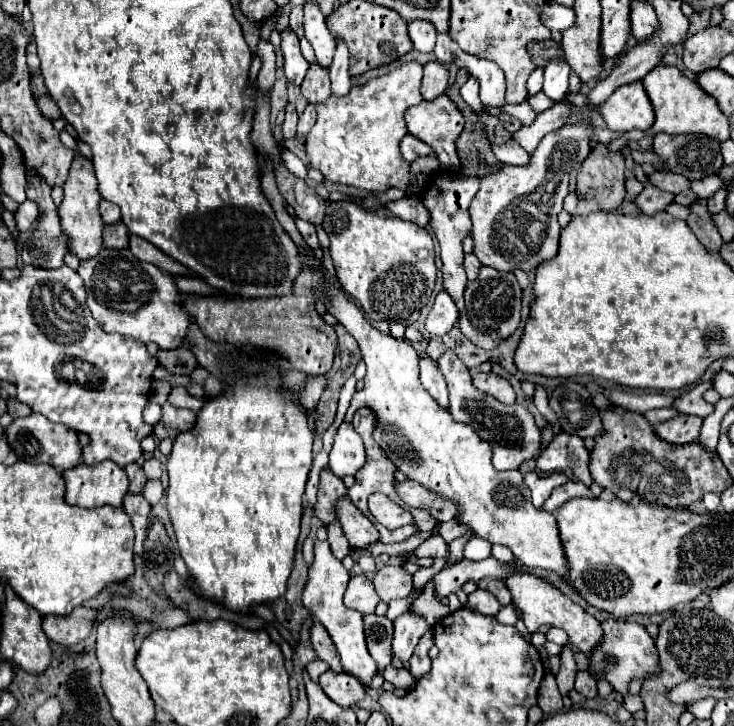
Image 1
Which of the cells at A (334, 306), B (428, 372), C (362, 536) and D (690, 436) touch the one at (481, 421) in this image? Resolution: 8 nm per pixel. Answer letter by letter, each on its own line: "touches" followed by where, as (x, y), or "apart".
A: touches (483, 439)
B: touches (445, 382)
C: apart
D: apart

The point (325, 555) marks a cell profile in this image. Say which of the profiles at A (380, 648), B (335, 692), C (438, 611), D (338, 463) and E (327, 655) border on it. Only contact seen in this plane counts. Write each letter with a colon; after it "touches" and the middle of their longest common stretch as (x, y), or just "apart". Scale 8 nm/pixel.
A: touches (367, 646)
B: touches (356, 678)
C: apart
D: apart
E: touches (332, 640)

